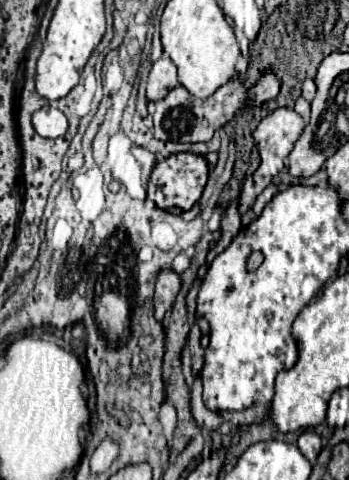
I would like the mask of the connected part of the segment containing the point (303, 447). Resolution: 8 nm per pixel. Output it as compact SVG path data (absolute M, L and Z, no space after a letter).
M304 431L298 437L298 447L306 455L306 459L310 463L314 463L316 457L318 457L318 453L320 453L320 449L322 449L322 441L320 441L320 437L314 431Z

